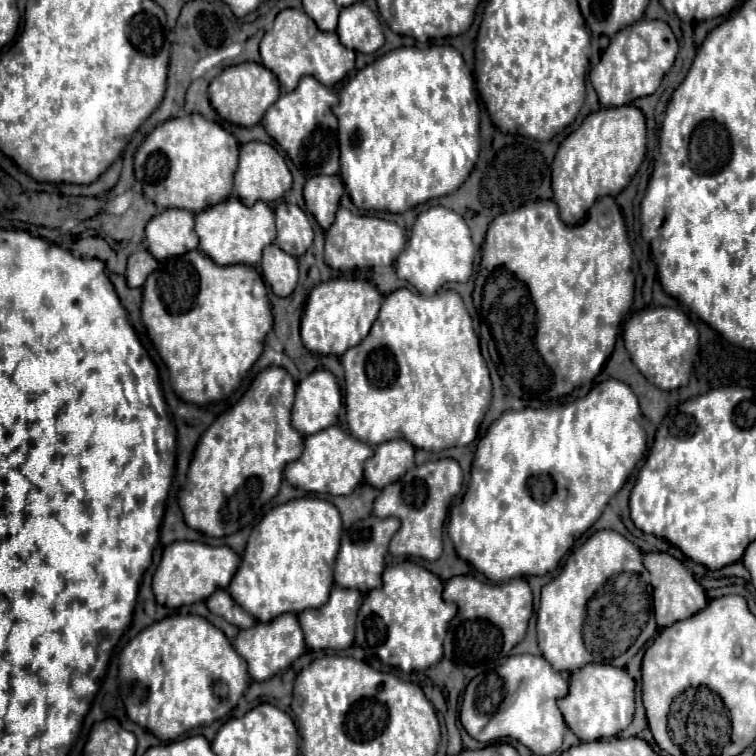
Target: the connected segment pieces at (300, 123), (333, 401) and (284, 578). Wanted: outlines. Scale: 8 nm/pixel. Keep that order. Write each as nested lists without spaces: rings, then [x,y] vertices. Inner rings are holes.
[[[302,77],[294,91],[286,91],[268,107],[262,125],[268,135],[288,153],[292,163],[304,175],[336,175],[338,173],[338,121],[332,115],[332,105],[338,95],[318,83],[314,77]]]
[[[316,369],[298,381],[292,407],[292,425],[302,435],[312,435],[336,423],[342,407],[340,387],[328,369]]]
[[[300,497],[276,505],[254,527],[242,565],[238,567],[228,591],[240,607],[246,607],[260,623],[282,613],[298,613],[306,607],[322,607],[330,587],[332,571],[340,547],[342,521],[338,509],[318,497]]]

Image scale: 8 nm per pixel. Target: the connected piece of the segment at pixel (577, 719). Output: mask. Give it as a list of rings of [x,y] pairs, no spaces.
[[[588,663],[570,673],[568,695],[558,699],[558,707],[566,725],[580,741],[614,737],[624,731],[634,717],[634,679],[626,673],[626,669],[604,663]]]

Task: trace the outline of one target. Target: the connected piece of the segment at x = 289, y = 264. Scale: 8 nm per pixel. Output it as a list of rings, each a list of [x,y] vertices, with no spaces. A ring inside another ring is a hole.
[[[268,245],[262,255],[262,275],[264,281],[272,287],[274,295],[288,297],[298,283],[298,261],[294,271],[294,257],[282,251],[278,245]]]

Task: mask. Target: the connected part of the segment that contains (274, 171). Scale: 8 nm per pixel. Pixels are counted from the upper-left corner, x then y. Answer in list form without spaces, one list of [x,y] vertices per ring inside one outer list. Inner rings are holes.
[[[250,141],[240,145],[240,163],[234,175],[234,189],[236,189],[236,195],[242,199],[242,203],[252,207],[258,199],[274,201],[282,197],[284,191],[288,191],[290,187],[292,187],[292,175],[286,167],[284,157],[272,145],[262,141]]]

